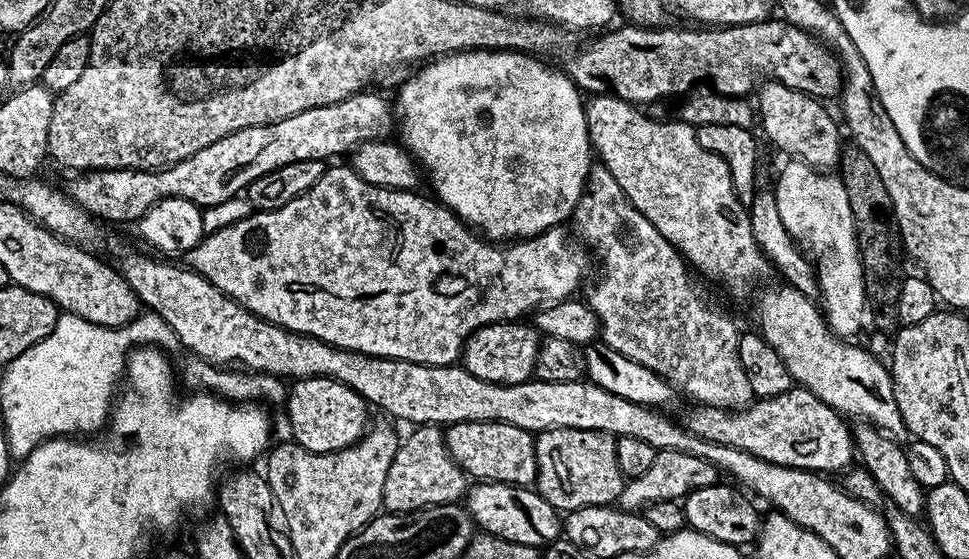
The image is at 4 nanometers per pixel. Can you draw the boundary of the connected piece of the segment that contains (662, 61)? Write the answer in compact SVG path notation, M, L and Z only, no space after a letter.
M783 18L733 28L716 26L711 30L696 30L700 32L679 32L669 26L627 27L605 31L600 34L605 36L590 41L577 56L562 64L577 88L588 94L604 94L610 89L611 95L633 106L645 106L651 100L664 100L667 96L679 97L697 86L707 86L723 96L744 98L761 78L776 80L817 98L835 92L837 95L842 88L842 65L835 51Z

